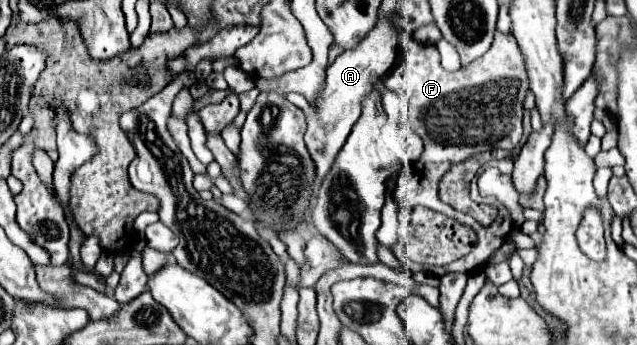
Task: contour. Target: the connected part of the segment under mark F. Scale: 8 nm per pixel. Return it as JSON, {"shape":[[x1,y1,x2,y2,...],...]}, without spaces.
{"shape":[[496,31,494,45,486,55,472,61,468,67,462,67,454,73,448,73,440,67,440,55,436,45,424,45,414,41,412,37,402,37,400,53,390,69,390,73,382,79,384,87,394,91,396,95,404,97,414,113,414,131,424,141,424,153,413,164,416,169,407,172,399,172,394,187,394,200,398,205,398,219,400,219,400,237,398,243,392,247,392,253,402,261,404,259,404,245,406,237,412,233,410,225,410,213,416,205,430,207,442,215,454,217,460,223,470,225,480,243,472,249,470,255,466,255,462,261,454,261,444,267,430,267,428,273,434,277,440,277,444,273,452,271,474,271,484,267,484,263,490,259,490,255,504,243,506,235,512,231,514,223,510,217,510,211,502,205,498,205,498,221,484,227,474,217,464,215,450,205,444,205,438,199,438,183,444,177,444,173,452,167,452,163,466,161,482,151,490,149,504,149,514,151,520,137,522,137,522,115,524,115,524,97,528,93,528,75,526,75,526,61,522,57,522,51,518,49,518,43,512,33]]}

